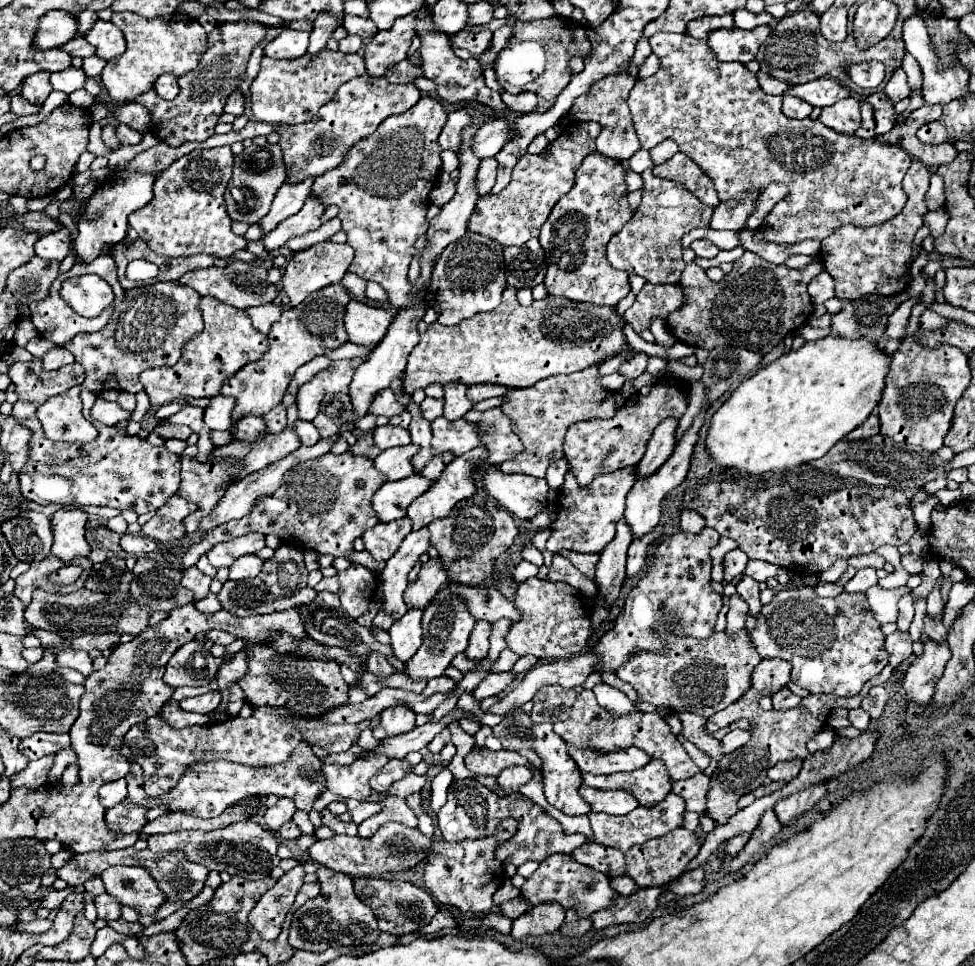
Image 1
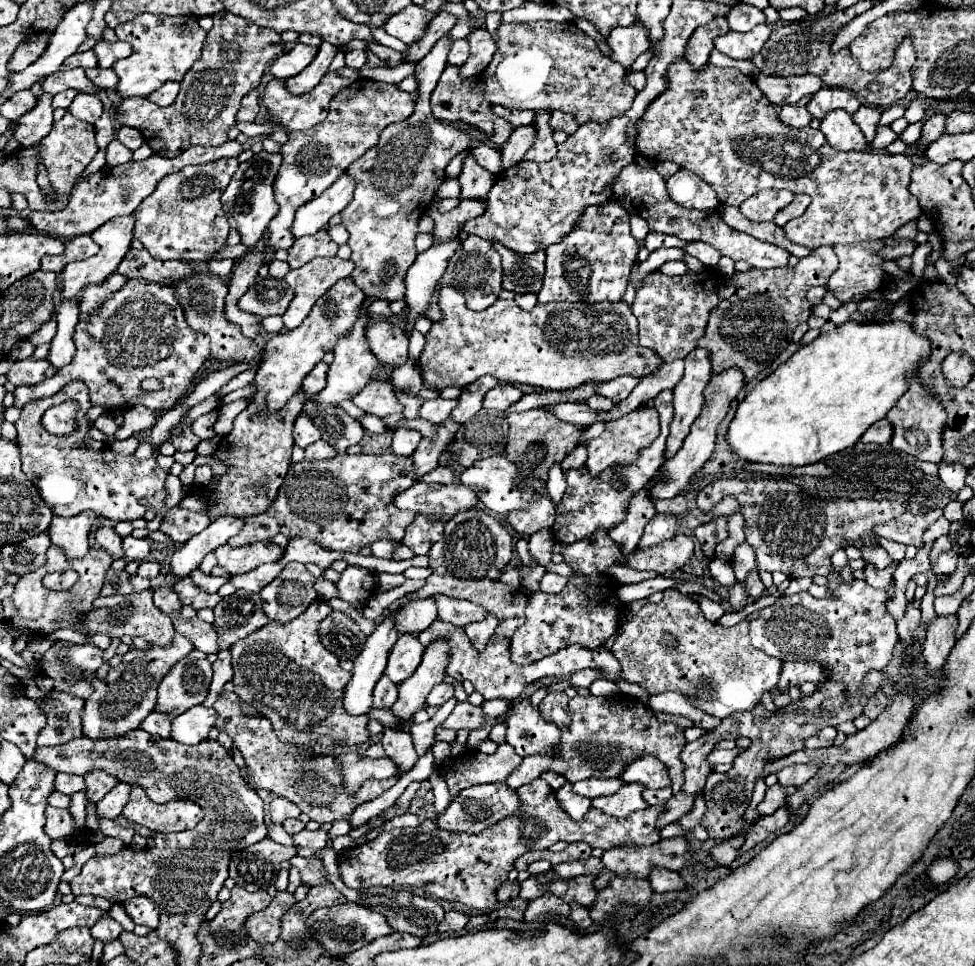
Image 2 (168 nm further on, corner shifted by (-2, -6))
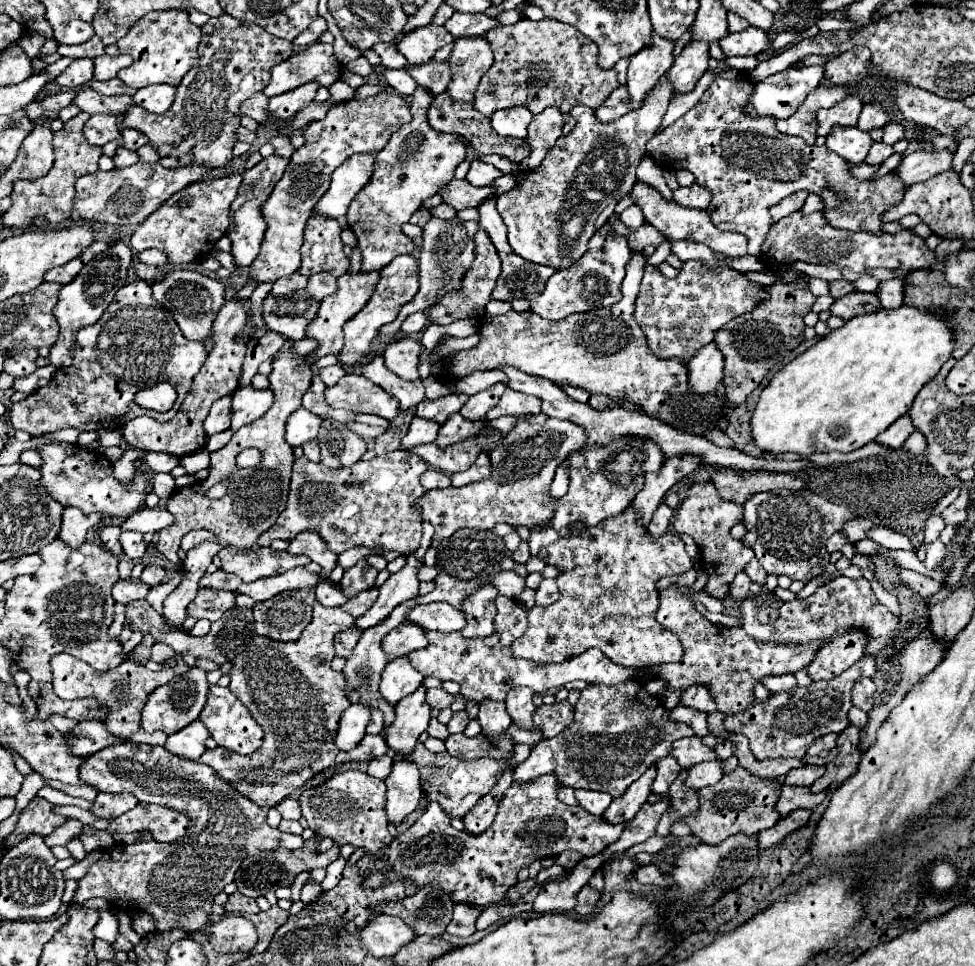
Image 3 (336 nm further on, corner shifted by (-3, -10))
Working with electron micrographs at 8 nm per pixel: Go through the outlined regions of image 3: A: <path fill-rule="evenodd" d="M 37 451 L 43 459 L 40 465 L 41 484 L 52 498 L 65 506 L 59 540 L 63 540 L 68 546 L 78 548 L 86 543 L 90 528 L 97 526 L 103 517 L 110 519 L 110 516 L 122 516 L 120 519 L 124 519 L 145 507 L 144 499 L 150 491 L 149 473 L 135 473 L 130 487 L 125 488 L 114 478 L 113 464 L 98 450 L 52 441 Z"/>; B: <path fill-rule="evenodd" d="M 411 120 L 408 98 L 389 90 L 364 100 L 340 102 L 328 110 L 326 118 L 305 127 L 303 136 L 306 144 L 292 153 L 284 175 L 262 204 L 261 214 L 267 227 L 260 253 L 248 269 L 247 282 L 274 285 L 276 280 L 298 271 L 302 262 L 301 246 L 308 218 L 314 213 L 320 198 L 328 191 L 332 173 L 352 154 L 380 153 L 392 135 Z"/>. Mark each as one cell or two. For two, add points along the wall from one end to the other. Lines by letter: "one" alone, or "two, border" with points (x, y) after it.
A: two, border (65, 507), (75, 506), (86, 514), (95, 511), (104, 516)
B: one

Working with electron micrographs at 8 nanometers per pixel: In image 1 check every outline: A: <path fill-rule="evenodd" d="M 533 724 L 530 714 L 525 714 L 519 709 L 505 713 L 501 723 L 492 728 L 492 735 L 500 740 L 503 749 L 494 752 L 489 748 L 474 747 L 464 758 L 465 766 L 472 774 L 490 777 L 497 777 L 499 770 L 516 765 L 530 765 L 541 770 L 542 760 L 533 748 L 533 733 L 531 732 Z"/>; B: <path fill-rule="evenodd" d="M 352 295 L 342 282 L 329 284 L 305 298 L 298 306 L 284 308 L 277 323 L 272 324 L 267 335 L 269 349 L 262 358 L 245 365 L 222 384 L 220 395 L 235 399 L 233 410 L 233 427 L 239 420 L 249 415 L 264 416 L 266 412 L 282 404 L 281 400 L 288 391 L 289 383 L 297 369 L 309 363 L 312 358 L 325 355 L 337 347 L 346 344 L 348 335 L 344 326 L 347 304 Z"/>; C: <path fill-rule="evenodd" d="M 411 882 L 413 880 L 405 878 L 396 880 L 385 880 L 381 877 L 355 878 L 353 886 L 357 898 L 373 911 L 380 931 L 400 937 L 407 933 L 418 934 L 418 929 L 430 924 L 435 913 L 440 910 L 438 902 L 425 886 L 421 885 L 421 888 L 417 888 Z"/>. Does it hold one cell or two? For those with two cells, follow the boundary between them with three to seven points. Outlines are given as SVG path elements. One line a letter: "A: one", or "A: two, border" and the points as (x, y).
A: two, border (503, 749), (516, 751), (530, 764)
B: one
C: one

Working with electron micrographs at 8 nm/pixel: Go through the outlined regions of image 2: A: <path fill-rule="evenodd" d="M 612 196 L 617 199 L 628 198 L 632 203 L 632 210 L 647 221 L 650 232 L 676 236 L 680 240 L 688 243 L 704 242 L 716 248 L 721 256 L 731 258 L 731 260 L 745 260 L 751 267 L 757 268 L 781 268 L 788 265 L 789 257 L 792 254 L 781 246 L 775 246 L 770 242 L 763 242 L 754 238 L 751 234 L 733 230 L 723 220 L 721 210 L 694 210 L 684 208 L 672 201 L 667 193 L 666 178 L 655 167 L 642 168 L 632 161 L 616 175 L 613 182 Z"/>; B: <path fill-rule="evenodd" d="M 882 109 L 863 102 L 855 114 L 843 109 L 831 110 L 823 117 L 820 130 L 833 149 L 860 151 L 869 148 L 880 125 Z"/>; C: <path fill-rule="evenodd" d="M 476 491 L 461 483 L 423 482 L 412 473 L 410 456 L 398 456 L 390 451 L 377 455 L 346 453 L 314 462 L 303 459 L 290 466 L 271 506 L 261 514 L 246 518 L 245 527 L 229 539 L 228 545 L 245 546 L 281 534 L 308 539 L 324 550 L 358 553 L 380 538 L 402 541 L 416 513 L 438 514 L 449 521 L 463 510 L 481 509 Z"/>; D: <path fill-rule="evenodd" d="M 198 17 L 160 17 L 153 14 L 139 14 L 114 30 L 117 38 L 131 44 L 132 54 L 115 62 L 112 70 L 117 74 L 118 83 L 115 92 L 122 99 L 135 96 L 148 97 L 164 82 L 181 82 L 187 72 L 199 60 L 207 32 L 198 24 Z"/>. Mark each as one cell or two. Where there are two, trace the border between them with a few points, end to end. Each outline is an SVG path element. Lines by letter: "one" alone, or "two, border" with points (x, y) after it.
A: one
B: two, border (852, 114), (853, 121), (869, 143)
C: two, border (418, 479), (406, 489), (400, 491), (391, 500), (391, 503), (396, 508), (415, 513)
D: one

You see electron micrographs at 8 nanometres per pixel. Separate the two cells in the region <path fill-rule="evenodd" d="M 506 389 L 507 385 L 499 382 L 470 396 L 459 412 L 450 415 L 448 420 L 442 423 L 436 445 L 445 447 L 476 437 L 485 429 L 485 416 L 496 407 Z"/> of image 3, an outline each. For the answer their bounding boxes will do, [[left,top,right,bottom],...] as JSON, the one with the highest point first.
[[459,382,507,420],[435,412,487,447]]

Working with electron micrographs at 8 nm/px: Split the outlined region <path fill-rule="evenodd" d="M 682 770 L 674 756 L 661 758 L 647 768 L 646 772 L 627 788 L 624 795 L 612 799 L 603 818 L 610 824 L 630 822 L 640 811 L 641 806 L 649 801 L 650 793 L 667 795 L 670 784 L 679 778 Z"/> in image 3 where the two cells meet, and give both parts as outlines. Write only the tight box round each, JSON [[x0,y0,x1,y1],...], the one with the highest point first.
[[652,755,683,795],[603,763,657,824]]

